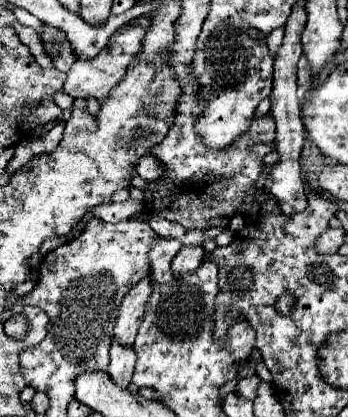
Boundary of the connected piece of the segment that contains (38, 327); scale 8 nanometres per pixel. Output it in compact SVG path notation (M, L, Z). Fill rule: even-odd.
M27 307L27 313L31 315L31 343L25 343L25 349L39 345L39 341L43 341L43 337L47 335L47 315L41 309L35 307Z

